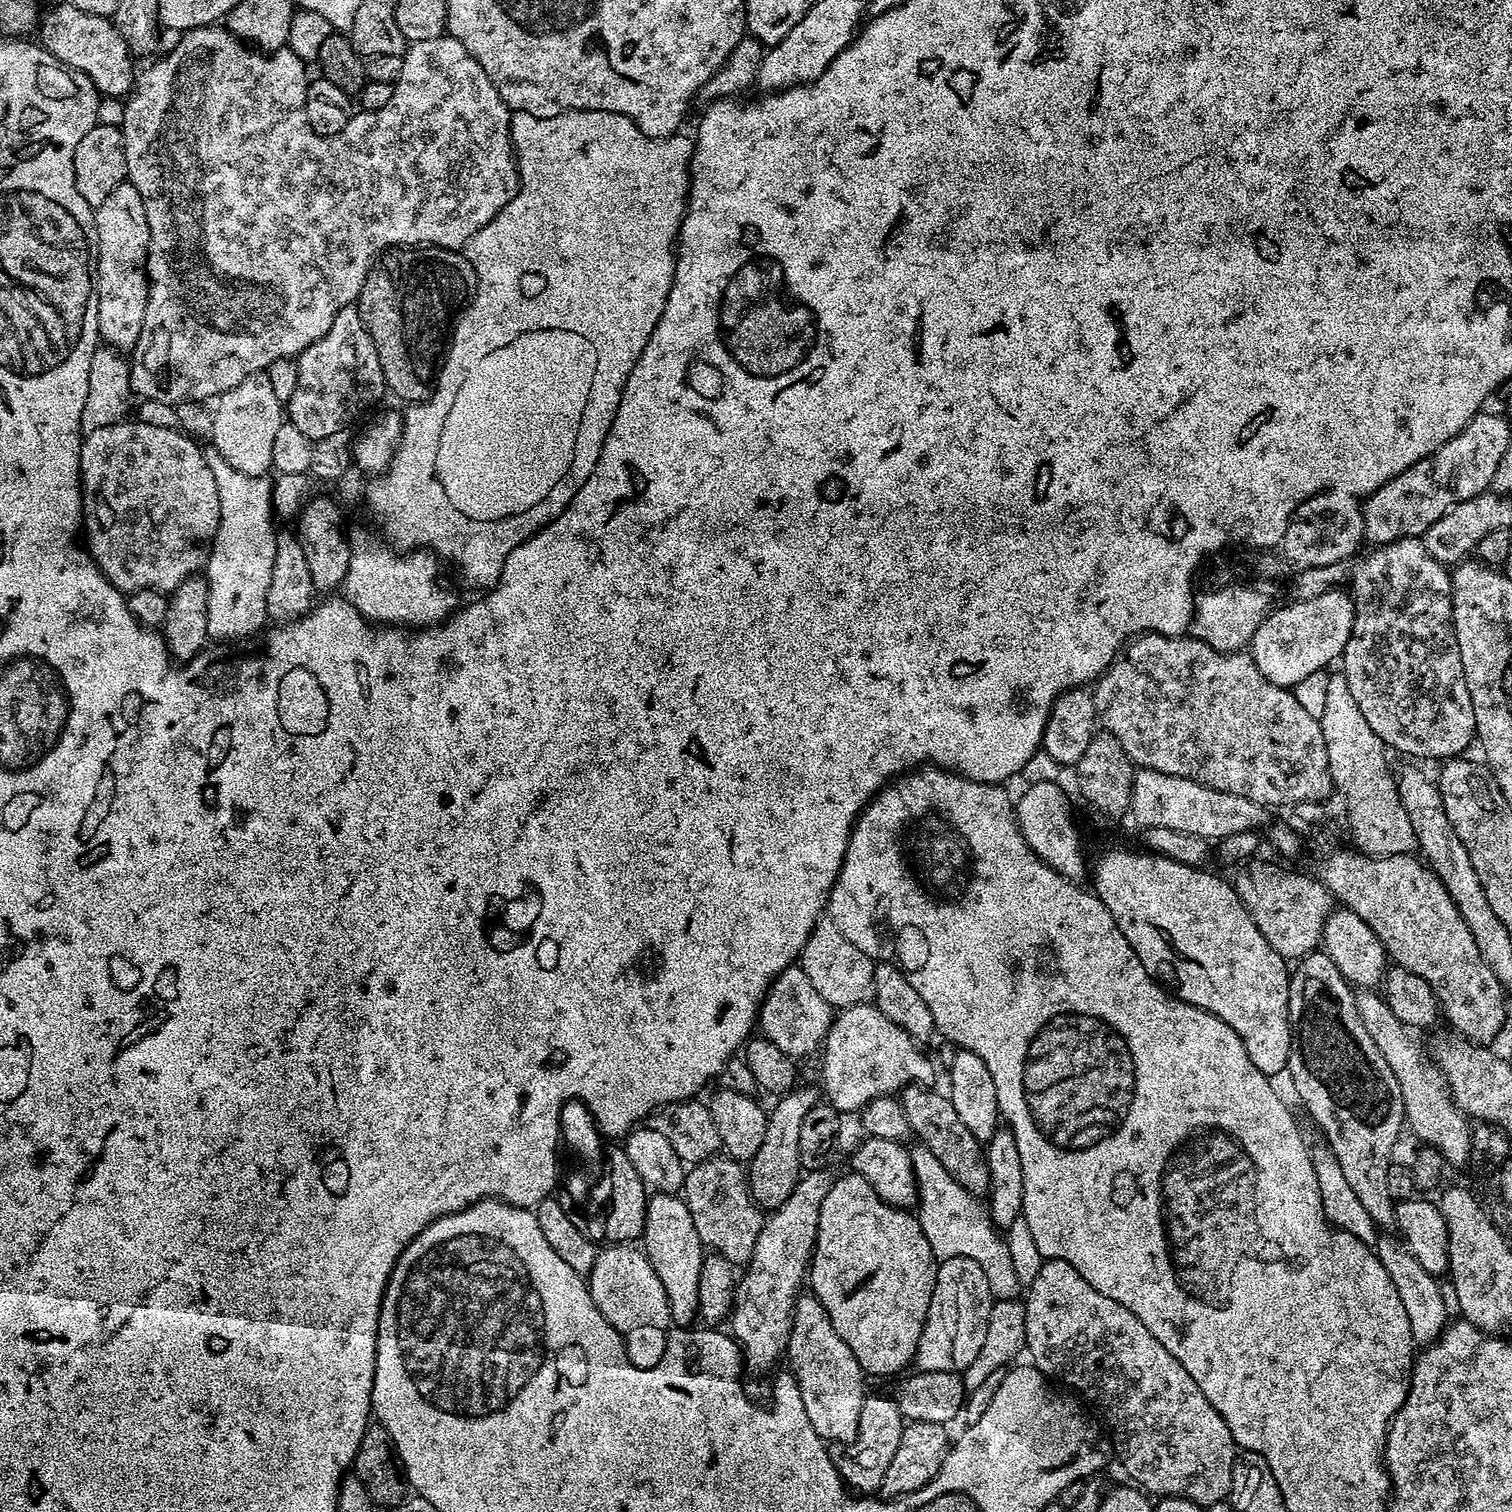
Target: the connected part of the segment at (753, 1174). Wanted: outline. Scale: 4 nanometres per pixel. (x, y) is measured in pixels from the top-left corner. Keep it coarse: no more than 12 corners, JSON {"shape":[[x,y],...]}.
{"shape":[[801,1083],[768,1112],[746,1175],[753,1200],[775,1210],[800,1181],[798,1137],[818,1092]]}

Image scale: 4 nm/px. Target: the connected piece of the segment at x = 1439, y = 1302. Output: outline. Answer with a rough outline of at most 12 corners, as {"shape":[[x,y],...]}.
{"shape":[[1392,1234],[1374,1251],[1405,1307],[1415,1343],[1450,1315],[1437,1277]]}

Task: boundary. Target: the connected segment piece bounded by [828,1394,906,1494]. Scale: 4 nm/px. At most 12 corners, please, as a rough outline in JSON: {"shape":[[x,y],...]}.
{"shape":[[865,1395],[856,1437],[828,1449],[849,1489],[872,1494],[905,1423],[895,1399]]}

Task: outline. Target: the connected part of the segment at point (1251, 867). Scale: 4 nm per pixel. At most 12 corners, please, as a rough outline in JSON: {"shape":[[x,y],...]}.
{"shape":[[1258,859],[1234,879],[1286,962],[1321,947],[1333,896]]}

